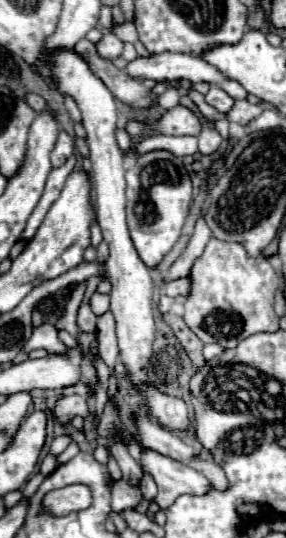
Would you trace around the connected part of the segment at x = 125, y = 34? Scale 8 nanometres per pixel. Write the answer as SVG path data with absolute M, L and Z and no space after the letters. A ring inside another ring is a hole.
M124 22L120 26L116 26L116 36L122 40L122 42L132 42L138 50L140 56L148 56L144 44L138 40L138 32L136 32L136 26L132 22Z

